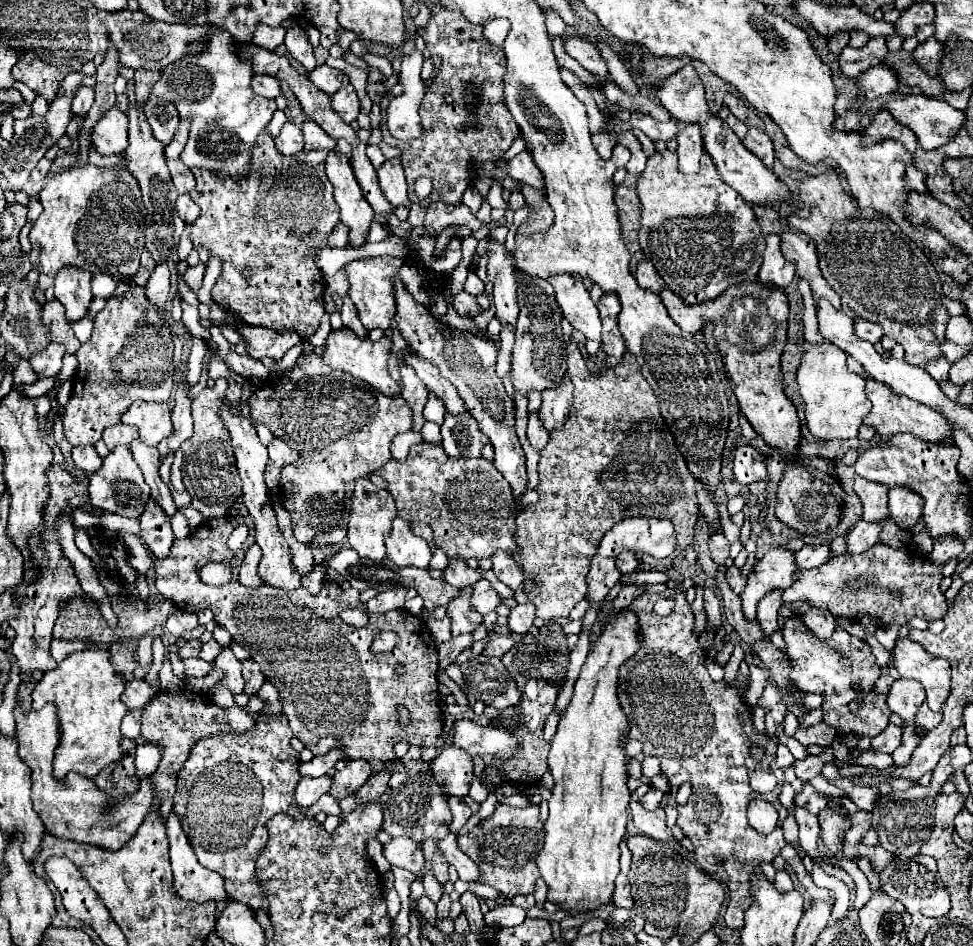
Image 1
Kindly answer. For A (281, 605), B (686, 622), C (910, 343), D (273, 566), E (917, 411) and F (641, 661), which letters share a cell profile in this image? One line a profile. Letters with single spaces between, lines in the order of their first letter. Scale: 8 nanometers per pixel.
A
B F
C
D
E

